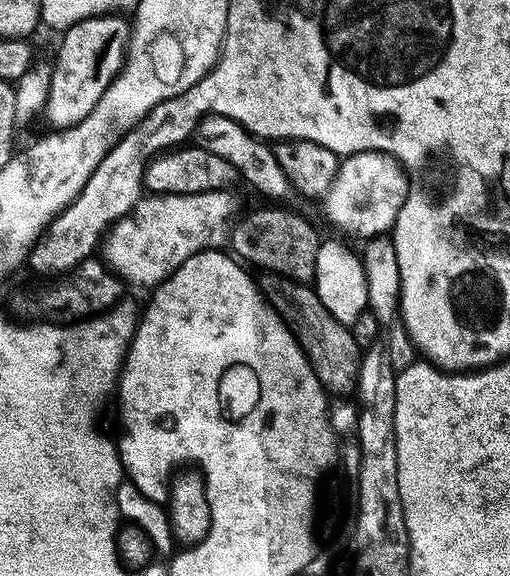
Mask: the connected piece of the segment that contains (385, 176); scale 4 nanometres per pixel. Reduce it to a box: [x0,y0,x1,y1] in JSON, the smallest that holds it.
[323,151,410,237]

